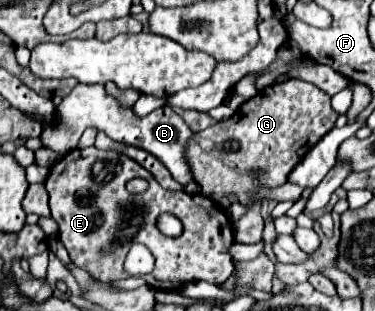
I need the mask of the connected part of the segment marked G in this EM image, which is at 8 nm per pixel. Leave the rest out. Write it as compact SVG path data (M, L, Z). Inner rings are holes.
M289 79L265 87L253 99L245 101L235 115L227 121L219 121L205 131L197 133L187 147L187 161L193 169L195 181L201 185L201 193L219 199L235 193L241 203L251 205L251 211L234 223L235 241L255 243L263 237L263 219L259 215L259 203L249 201L249 191L255 187L279 187L287 181L291 169L317 141L335 127L339 113L331 107L331 95L313 83L301 79ZM249 169L261 169L263 179L249 179Z

